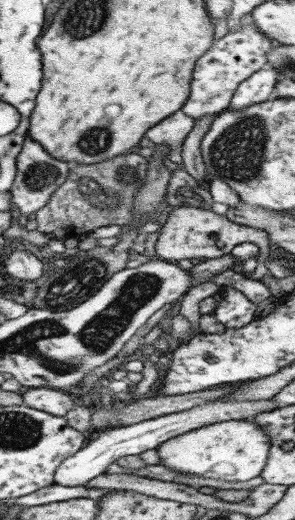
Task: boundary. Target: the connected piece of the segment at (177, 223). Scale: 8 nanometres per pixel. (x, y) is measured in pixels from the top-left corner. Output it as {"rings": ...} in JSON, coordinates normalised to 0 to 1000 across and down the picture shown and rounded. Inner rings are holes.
{"rings":[[[637,394],[573,398],[546,421],[546,438],[536,442],[522,477],[532,496],[597,506],[624,496],[675,496],[681,500],[739,496],[773,488],[800,469],[824,465],[847,465],[875,475],[868,513],[854,525],[827,531],[851,540],[881,540],[895,529],[915,529],[895,510],[898,498],[912,490],[912,458],[902,444],[780,427],[763,413],[739,413],[712,402],[695,404]]]}

